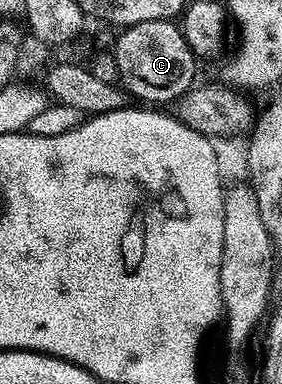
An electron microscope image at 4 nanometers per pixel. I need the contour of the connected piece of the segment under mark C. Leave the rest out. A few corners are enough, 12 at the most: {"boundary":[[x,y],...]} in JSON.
{"boundary":[[174,21],[120,29],[119,82],[143,104],[196,85],[197,55]]}

